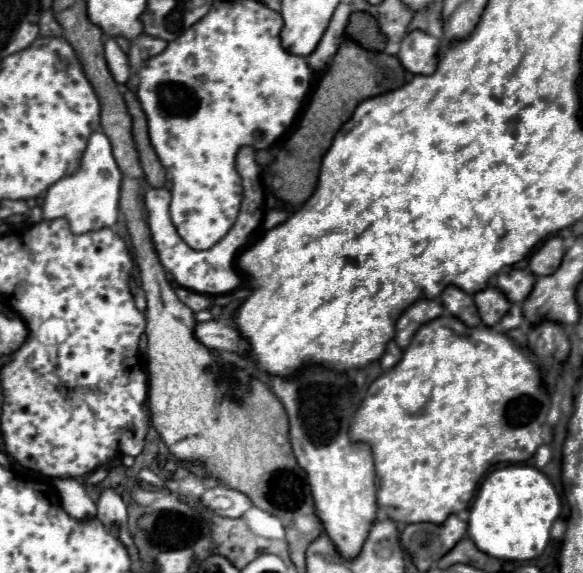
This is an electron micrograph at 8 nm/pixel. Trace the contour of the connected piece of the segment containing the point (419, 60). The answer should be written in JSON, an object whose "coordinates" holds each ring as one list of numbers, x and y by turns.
{"coordinates":[[412,30,400,44,398,58,402,66,412,74,432,74,436,70,438,52,442,42,422,30]]}

